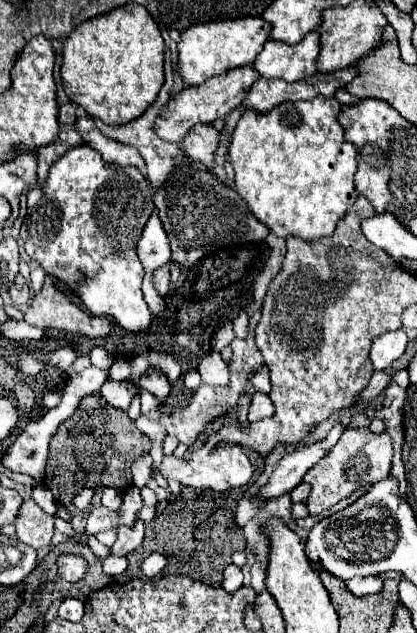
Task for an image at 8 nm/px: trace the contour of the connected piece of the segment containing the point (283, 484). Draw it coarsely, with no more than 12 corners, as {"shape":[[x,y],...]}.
{"shape":[[337,420],[327,438],[285,454],[253,500],[291,492],[305,472],[337,444],[347,426]]}

